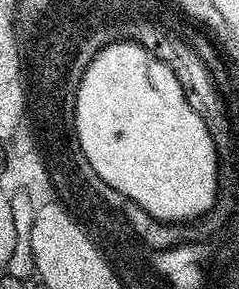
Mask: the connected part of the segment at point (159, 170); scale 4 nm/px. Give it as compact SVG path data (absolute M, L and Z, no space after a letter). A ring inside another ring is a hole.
M121 41L108 44L91 61L85 71L82 84L78 89L78 98L75 101L75 127L79 135L80 149L87 158L87 167L106 187L118 190L127 199L142 206L154 219L161 219L163 223L182 225L185 219L197 220L205 216L219 196L219 168L218 152L214 145L214 138L206 128L206 122L198 116L198 110L186 99L186 90L180 85L178 74L165 58L157 59L149 46L142 46L137 41Z

